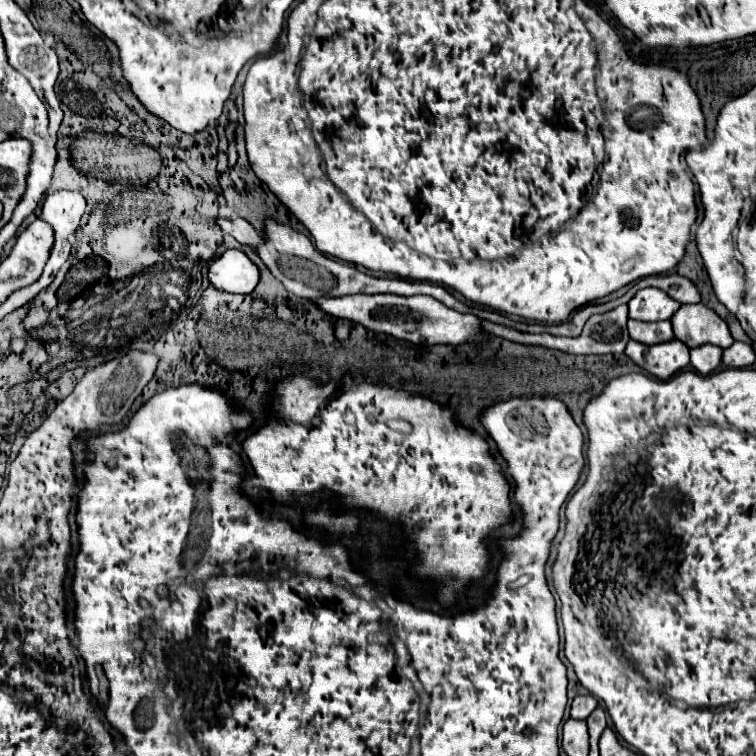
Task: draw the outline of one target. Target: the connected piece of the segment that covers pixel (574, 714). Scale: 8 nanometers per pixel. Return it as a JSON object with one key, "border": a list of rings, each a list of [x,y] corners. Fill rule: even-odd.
{"border":[[[576,696],[572,700],[572,706],[570,706],[570,718],[576,718],[576,720],[586,720],[592,710],[598,706],[596,698],[594,696]]]}

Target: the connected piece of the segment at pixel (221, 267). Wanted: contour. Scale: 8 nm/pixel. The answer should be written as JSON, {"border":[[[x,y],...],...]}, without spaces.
{"border":[[[226,250],[210,262],[208,280],[218,290],[250,294],[260,280],[260,272],[242,250]]]}

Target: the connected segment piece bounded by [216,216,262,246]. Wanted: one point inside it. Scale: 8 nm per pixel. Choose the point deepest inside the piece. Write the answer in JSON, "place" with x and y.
{"place":[238,227]}

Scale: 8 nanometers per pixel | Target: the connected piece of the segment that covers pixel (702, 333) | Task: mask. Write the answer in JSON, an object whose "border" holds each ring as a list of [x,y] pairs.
{"border":[[[704,304],[680,306],[670,322],[674,336],[688,348],[696,348],[700,344],[716,344],[720,348],[728,348],[734,342],[726,322]]]}

